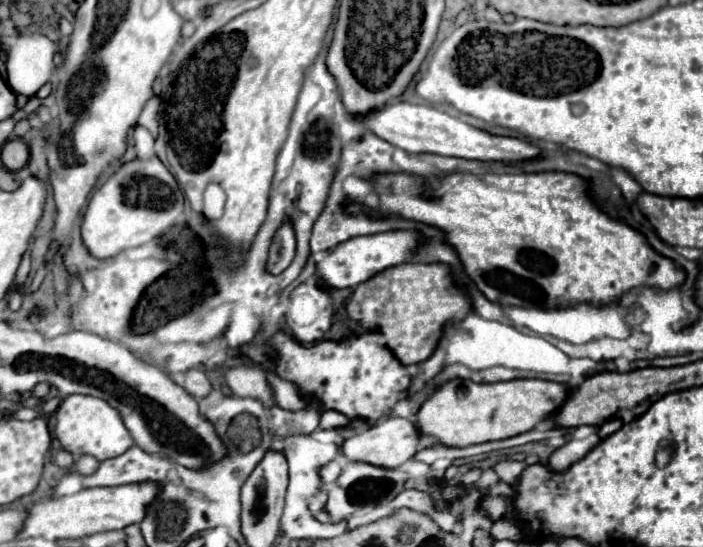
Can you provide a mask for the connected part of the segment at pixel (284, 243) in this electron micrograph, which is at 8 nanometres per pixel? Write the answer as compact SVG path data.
M284 221L272 237L272 245L268 251L268 261L266 261L266 271L270 275L280 275L292 263L294 253L296 253L294 227L290 221Z

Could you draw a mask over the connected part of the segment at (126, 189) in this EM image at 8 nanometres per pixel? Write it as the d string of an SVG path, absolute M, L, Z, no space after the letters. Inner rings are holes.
M132 159L120 165L120 169L92 193L80 225L82 243L92 257L108 259L124 249L158 239L174 225L182 211L184 195L160 159Z

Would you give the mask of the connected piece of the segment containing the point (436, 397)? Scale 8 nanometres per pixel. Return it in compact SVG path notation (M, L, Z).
M450 379L448 383L436 387L422 403L416 413L416 425L422 437L434 437L436 445L442 447L480 445L530 431L564 403L566 393L566 385L544 379L512 379L502 383Z

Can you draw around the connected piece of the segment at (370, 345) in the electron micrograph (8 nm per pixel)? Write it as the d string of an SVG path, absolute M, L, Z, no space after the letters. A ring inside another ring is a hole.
M368 331L362 337L344 339L340 343L322 341L310 349L302 347L286 333L276 333L270 343L278 351L276 373L298 385L308 403L316 397L322 403L322 409L336 409L350 419L360 417L366 421L378 421L386 409L406 397L410 375L388 351L378 331Z

